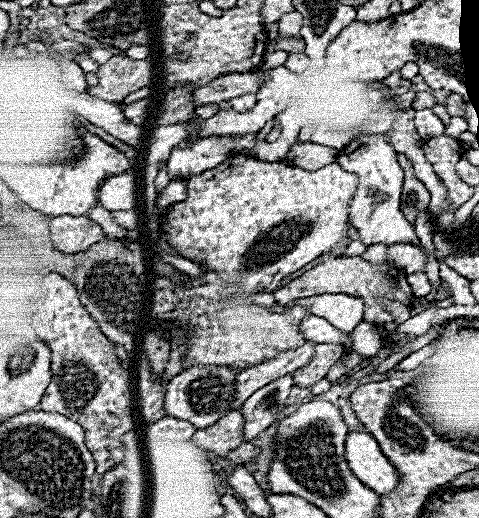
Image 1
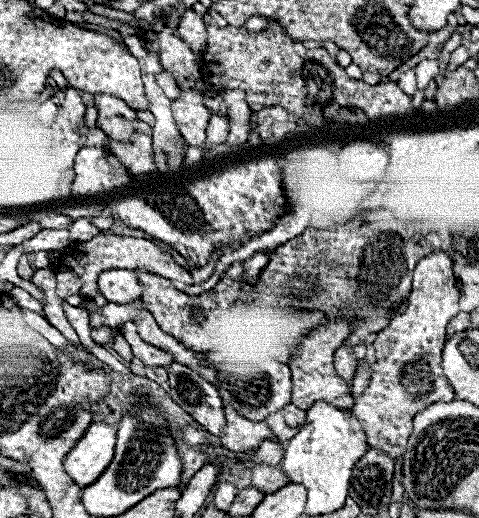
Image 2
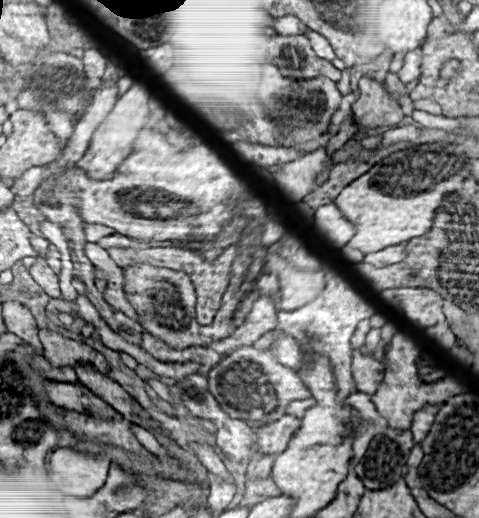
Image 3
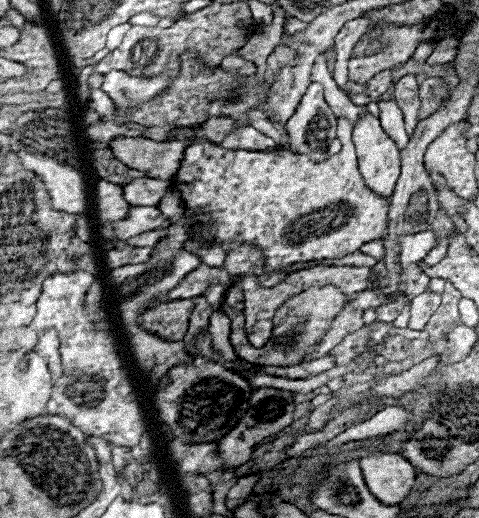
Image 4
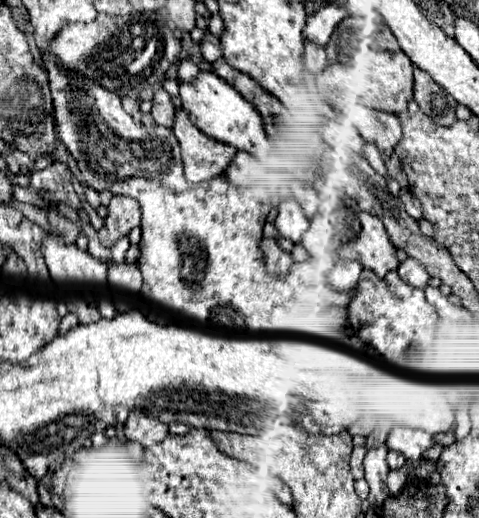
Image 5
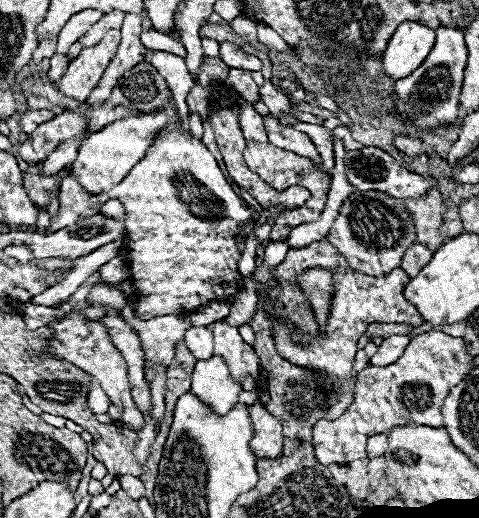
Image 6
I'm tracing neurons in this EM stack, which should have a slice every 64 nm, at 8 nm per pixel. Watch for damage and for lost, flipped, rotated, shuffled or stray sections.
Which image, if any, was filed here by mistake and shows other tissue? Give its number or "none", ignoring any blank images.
5

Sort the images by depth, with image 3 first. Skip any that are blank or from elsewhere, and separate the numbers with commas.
3, 4, 6, 2, 1

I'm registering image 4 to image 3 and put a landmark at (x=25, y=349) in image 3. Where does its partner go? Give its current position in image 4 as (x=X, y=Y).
(x=451, y=376)

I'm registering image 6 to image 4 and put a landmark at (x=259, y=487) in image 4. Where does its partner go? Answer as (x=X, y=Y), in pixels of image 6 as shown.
(x=450, y=156)

